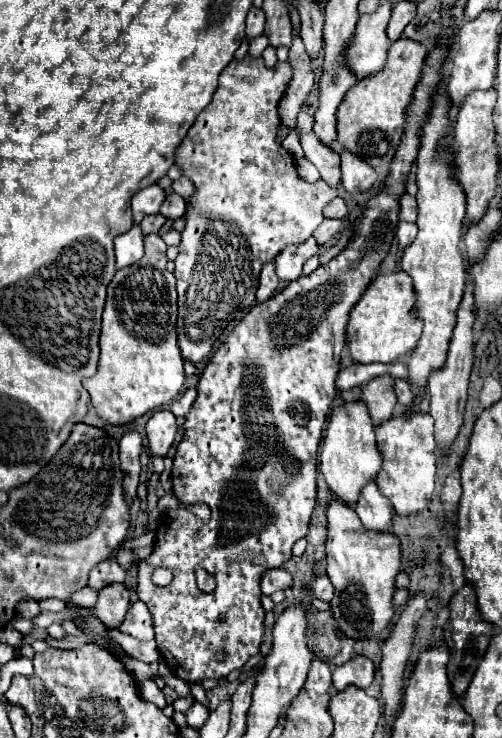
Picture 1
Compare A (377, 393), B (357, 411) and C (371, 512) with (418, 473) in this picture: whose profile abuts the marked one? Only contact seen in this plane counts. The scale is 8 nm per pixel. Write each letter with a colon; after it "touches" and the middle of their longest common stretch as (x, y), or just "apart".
A: touches (386, 419)
B: touches (378, 450)
C: touches (385, 496)

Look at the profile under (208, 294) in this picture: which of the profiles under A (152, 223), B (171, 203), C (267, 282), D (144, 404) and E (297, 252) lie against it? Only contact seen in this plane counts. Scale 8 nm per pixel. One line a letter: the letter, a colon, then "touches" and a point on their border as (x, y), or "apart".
A: apart
B: touches (186, 207)
C: touches (258, 278)
D: touches (176, 318)
E: touches (290, 246)

